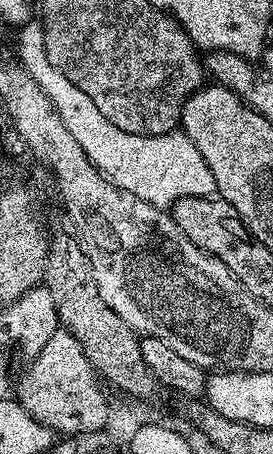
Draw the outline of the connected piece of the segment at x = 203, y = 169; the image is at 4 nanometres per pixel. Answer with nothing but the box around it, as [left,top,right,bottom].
[18,19,216,209]

